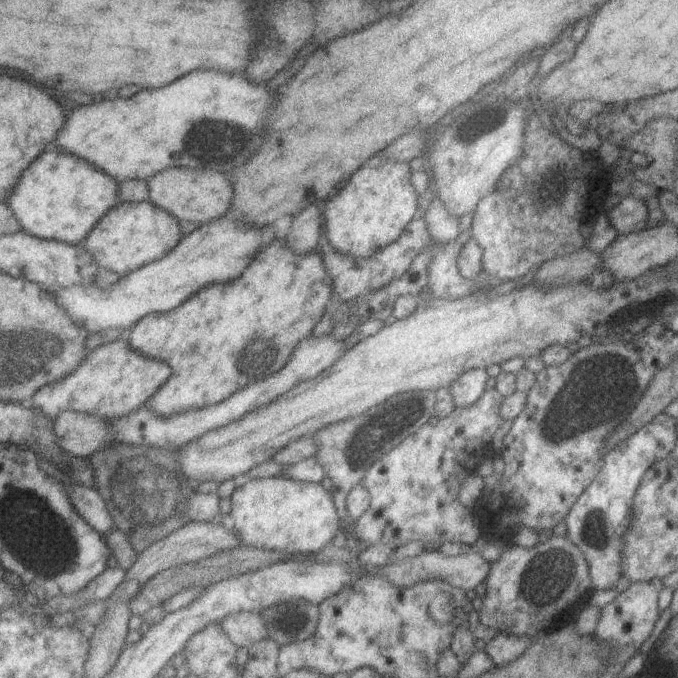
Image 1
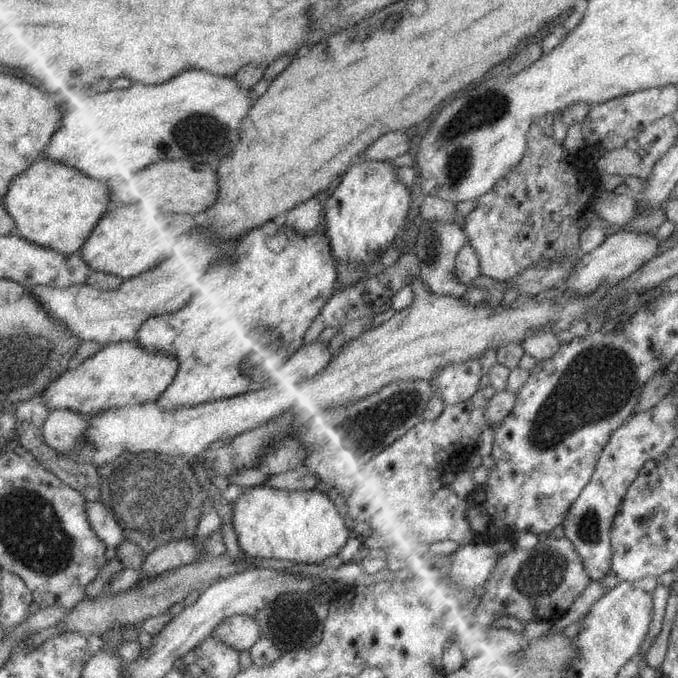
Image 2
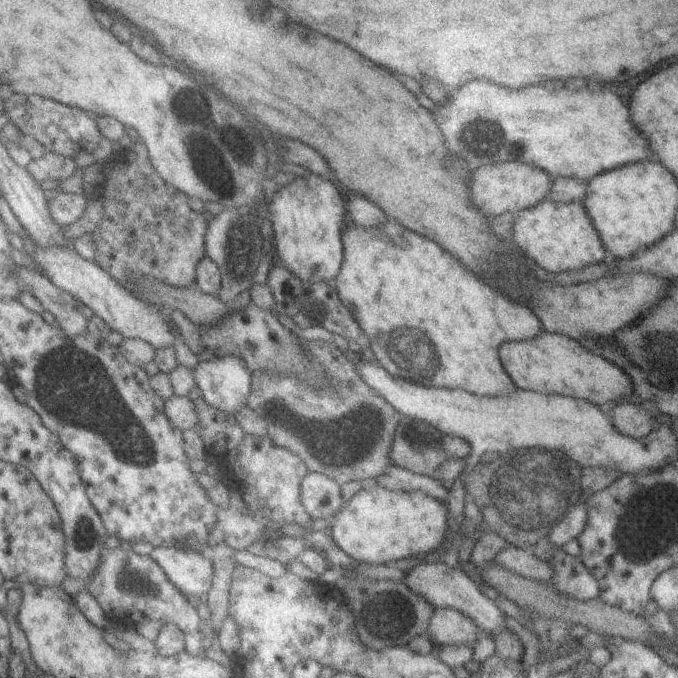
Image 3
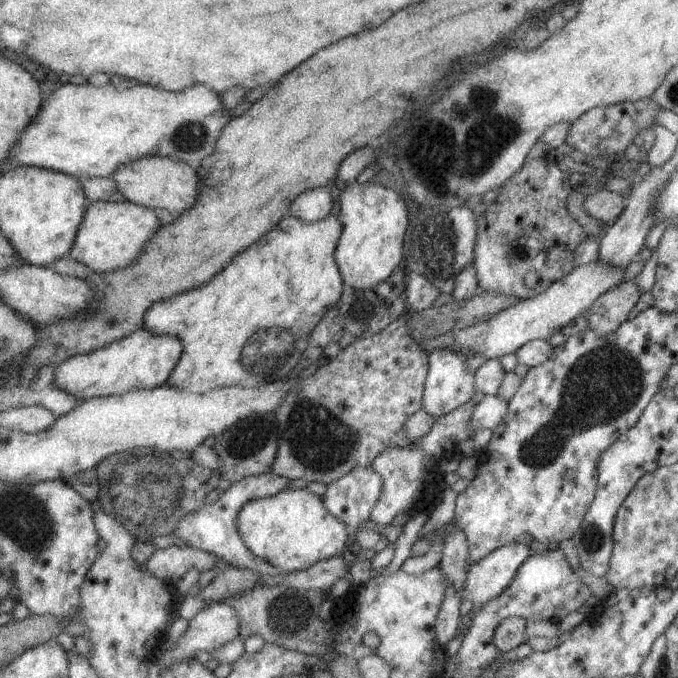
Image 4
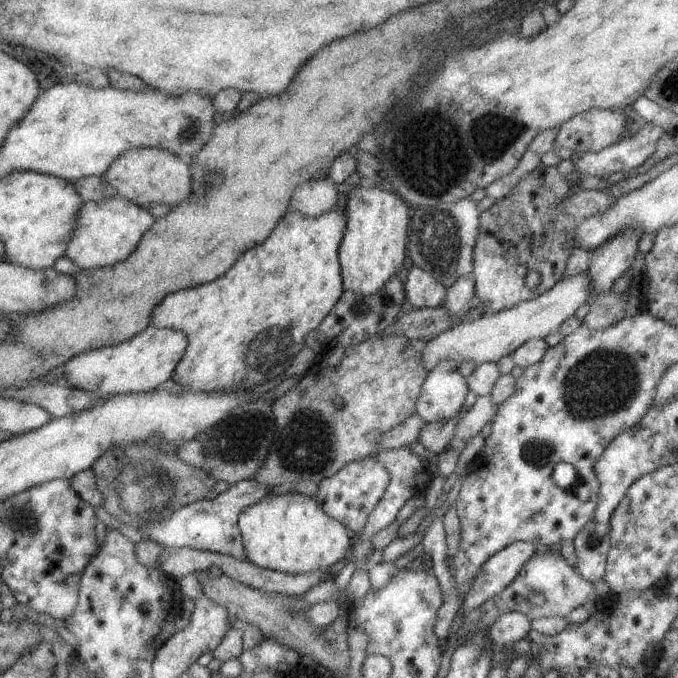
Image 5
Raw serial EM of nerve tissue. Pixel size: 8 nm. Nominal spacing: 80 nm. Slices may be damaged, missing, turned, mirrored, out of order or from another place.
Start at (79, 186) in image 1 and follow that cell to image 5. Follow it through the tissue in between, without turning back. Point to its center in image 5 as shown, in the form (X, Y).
(36, 214)

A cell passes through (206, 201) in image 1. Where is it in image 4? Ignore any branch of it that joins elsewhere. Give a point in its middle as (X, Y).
(156, 182)

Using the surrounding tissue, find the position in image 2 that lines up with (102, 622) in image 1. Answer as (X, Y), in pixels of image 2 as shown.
(106, 627)

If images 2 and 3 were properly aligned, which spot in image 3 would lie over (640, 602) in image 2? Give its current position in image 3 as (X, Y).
(33, 607)

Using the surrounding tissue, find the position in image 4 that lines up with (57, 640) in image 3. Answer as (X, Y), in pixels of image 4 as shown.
(620, 640)

